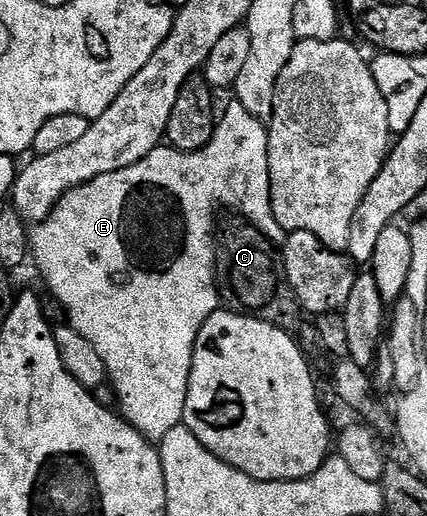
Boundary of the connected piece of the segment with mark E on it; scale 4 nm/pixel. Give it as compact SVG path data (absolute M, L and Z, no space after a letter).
M232 102L225 110L224 116L219 117L216 133L212 135L212 141L205 148L197 152L179 152L171 146L161 146L146 154L134 166L126 166L114 174L102 174L94 178L88 184L78 186L70 190L56 204L56 208L40 224L35 225L30 232L30 256L40 267L52 296L64 307L68 315L67 323L94 350L98 350L98 358L106 362L108 371L107 383L112 384L116 391L118 411L127 420L134 430L138 430L147 440L159 442L170 434L170 430L181 427L184 418L184 407L186 406L186 390L190 382L190 366L194 358L194 346L206 318L214 314L221 307L222 301L216 290L216 249L214 247L214 224L212 219L216 216L216 204L225 204L228 208L241 208L243 215L257 226L275 225L276 219L272 213L272 199L270 198L270 170L268 169L268 130L265 121L254 118L246 106Z

